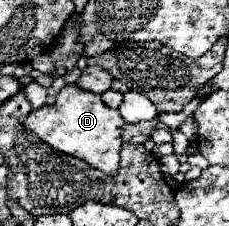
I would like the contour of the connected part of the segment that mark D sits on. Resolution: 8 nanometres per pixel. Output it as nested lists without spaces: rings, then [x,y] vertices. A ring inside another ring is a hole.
[[[75,84],[65,86],[63,92],[59,92],[57,102],[53,106],[43,106],[39,110],[33,110],[23,120],[23,126],[29,128],[31,132],[35,132],[51,148],[55,148],[63,154],[81,158],[87,164],[107,172],[109,176],[113,176],[119,170],[123,124],[125,124],[125,120],[121,118],[119,110],[105,106],[99,94],[85,92]]]

